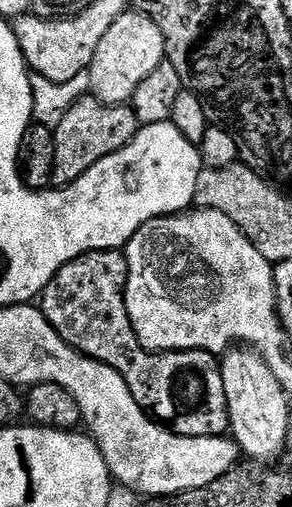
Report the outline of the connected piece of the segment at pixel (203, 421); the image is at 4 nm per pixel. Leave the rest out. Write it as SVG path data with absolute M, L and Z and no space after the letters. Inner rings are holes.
M120 250L90 251L78 254L75 261L63 265L50 281L39 299L39 306L47 321L77 351L100 363L111 365L127 382L128 389L141 408L148 411L170 431L187 437L224 436L229 428L227 398L216 354L205 350L154 352L140 345L127 313L125 288L129 280L129 262Z

